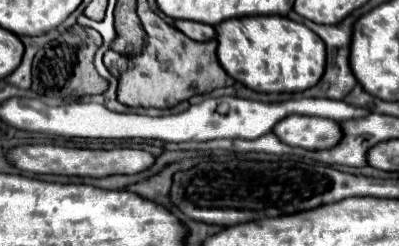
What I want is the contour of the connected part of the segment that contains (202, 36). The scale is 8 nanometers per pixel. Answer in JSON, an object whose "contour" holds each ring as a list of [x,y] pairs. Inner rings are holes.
{"contour":[[[176,20],[174,24],[180,32],[184,32],[188,38],[198,40],[198,42],[206,42],[216,38],[216,30],[210,24],[202,24],[202,22],[192,22],[192,20]]]}

